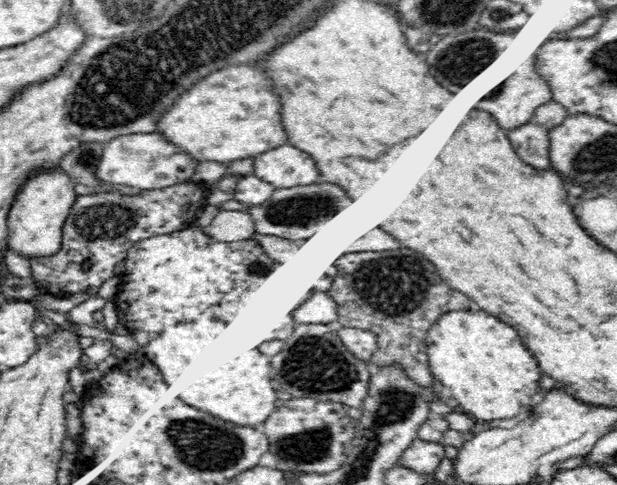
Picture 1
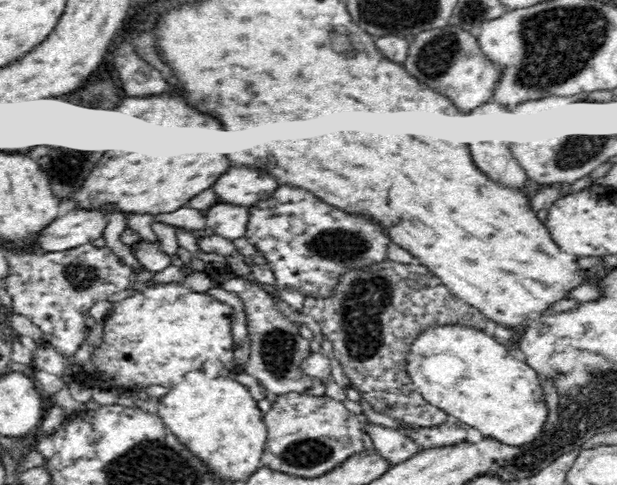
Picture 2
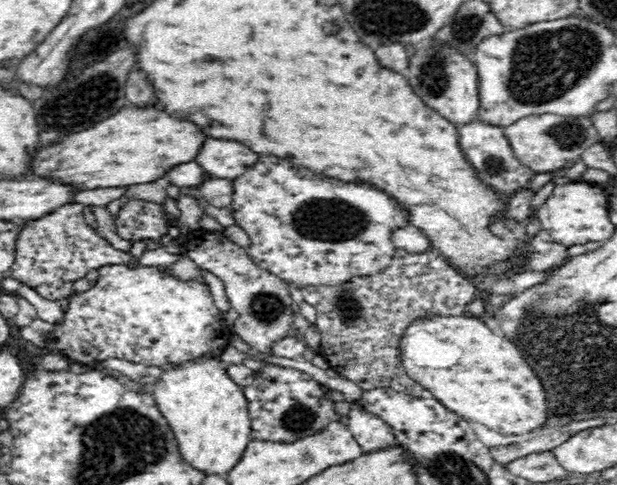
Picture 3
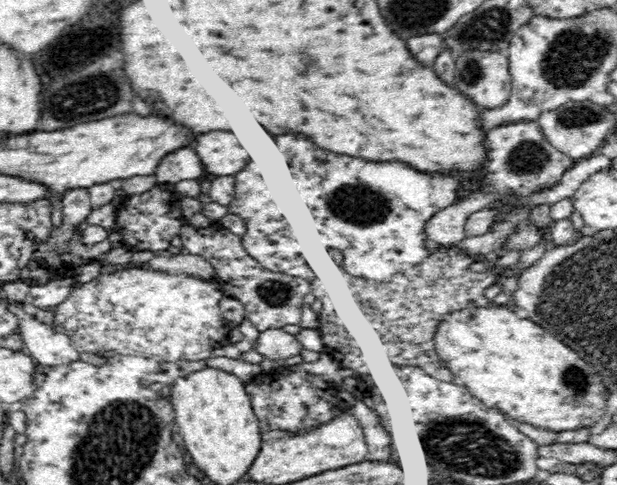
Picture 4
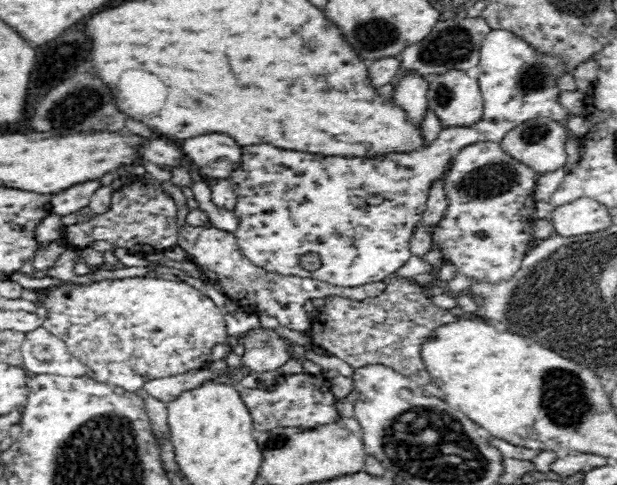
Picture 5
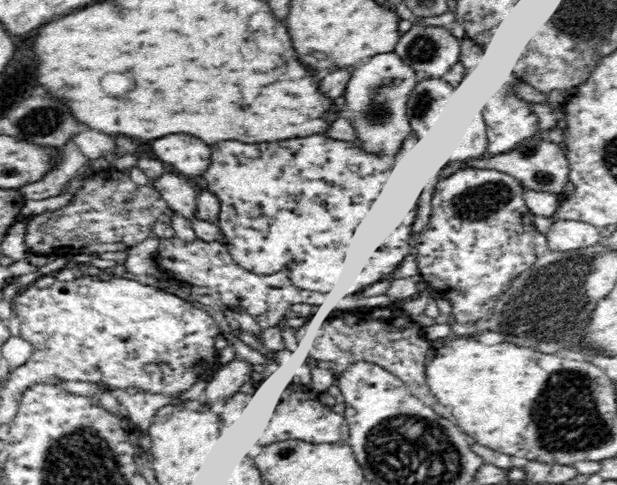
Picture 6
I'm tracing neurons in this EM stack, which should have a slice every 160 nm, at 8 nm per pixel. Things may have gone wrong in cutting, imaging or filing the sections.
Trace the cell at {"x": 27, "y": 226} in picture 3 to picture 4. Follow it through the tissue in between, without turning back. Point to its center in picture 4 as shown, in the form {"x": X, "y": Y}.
{"x": 64, "y": 251}

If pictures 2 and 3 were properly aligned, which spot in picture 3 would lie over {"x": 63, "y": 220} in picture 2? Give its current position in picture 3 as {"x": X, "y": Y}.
{"x": 57, "y": 181}

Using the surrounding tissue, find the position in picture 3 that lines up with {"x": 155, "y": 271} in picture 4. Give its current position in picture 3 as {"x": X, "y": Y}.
{"x": 147, "y": 279}

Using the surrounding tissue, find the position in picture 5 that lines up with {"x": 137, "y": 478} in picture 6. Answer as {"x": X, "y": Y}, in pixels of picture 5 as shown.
{"x": 155, "y": 475}

